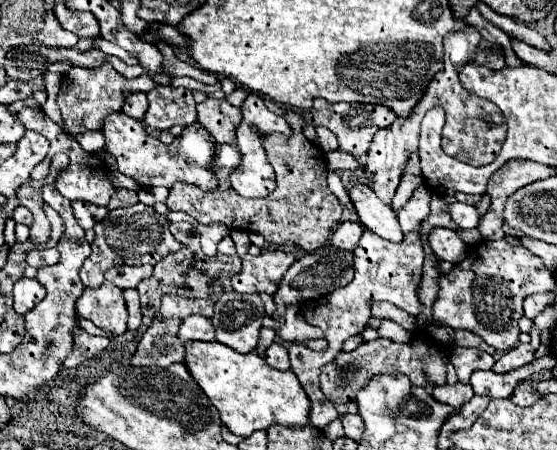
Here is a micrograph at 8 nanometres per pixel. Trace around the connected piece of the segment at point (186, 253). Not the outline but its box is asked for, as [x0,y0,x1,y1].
[137,223,241,317]

